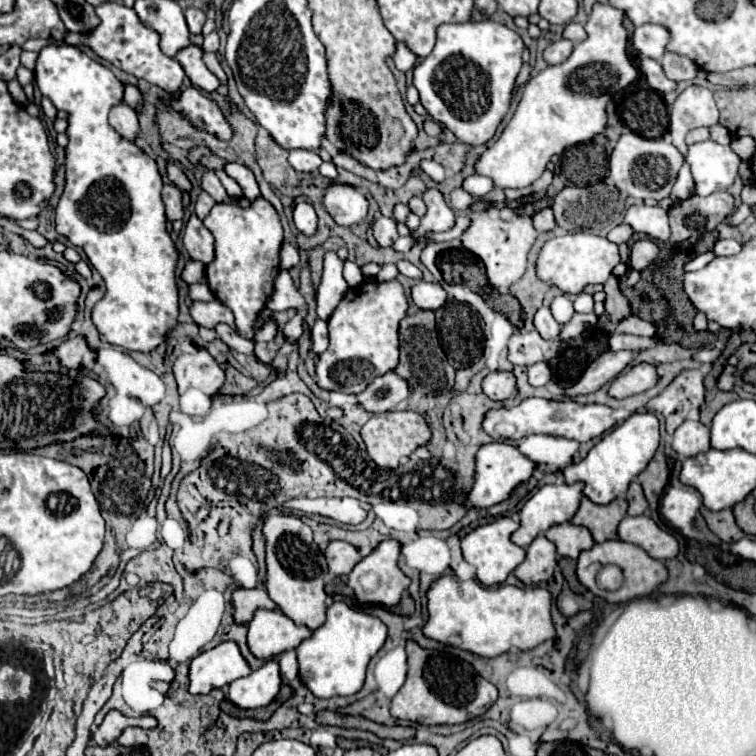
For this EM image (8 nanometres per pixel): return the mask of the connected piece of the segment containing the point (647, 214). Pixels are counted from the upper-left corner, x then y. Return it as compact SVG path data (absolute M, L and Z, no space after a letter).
M630 206L626 210L624 222L630 226L634 232L642 232L654 240L668 242L670 238L670 228L668 228L668 214L658 208L658 206Z

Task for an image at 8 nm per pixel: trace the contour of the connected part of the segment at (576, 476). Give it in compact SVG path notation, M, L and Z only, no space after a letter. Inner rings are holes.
M636 412L626 418L620 426L606 432L598 444L578 464L564 468L564 482L584 482L584 496L594 504L610 504L614 498L626 492L632 478L636 478L650 462L658 448L658 418L652 412Z

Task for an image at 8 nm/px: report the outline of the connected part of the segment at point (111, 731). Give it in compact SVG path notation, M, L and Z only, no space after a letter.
M112 710L106 714L102 726L94 732L94 740L98 746L108 746L112 742L116 742L120 738L120 734L130 728L130 726L140 726L140 728L154 728L156 726L156 718L152 716L138 716L138 718L128 718L124 714L120 714L118 710Z

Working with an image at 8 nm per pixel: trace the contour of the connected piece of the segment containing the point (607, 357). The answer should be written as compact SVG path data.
M604 352L600 354L582 374L582 378L564 390L566 398L576 398L576 396L586 396L590 392L596 392L602 388L608 380L616 378L634 358L634 352Z

